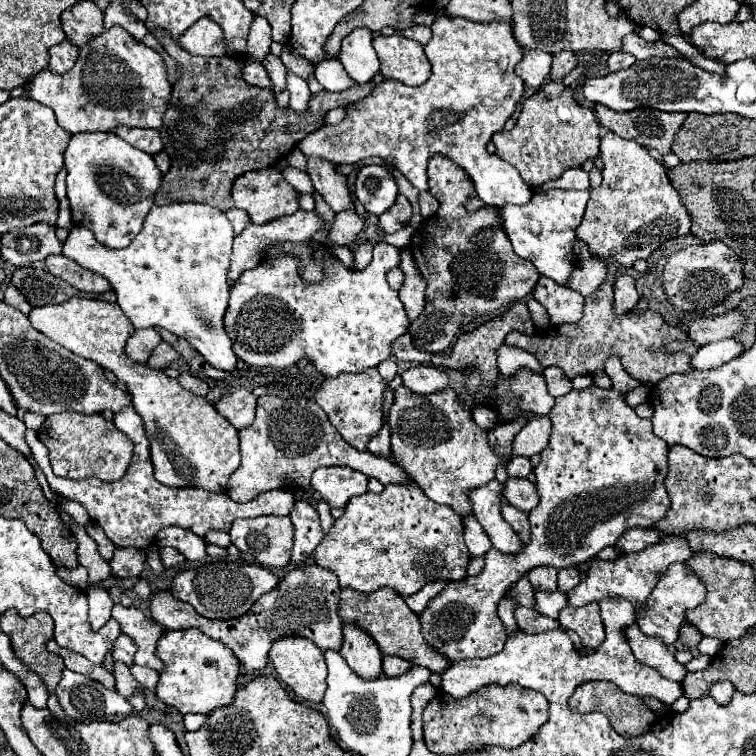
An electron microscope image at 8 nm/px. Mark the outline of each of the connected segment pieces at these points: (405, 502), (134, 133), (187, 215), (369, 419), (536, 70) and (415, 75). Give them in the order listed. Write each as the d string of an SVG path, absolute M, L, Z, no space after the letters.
M409 478L411 484L387 484L381 494L365 492L349 500L345 514L335 520L323 544L315 550L315 564L337 574L341 588L353 588L357 592L375 592L379 588L393 588L401 596L419 592L425 584L435 580L463 580L467 576L469 552L463 542L461 516L451 508L435 504L423 490Z
M119 126L115 134L123 140L127 140L131 146L147 152L147 154L157 154L163 150L161 134L159 130L147 130L147 128L129 128L129 126Z
M181 202L169 206L153 206L145 218L143 230L137 238L121 250L109 250L95 240L95 236L83 228L73 226L69 230L69 238L65 240L63 254L75 260L79 266L101 274L107 278L111 288L117 292L117 304L131 320L135 328L163 328L189 340L189 344L205 356L205 360L219 370L235 370L237 356L231 348L231 338L223 328L223 316L229 306L229 256L233 244L233 226L227 216L209 204L197 202Z
M369 368L359 374L339 374L333 378L325 378L315 392L315 402L325 410L331 424L347 444L357 450L367 450L367 440L371 440L371 436L375 436L375 432L379 432L379 428L383 426L381 402L385 388L387 384L379 376L377 368Z
M523 48L523 60L515 66L519 78L523 78L523 82L535 90L539 90L547 82L549 70L551 56L547 56L545 52L527 52L527 48Z
M403 34L375 36L373 48L381 60L383 78L395 78L407 86L421 86L431 76L431 64L419 42Z

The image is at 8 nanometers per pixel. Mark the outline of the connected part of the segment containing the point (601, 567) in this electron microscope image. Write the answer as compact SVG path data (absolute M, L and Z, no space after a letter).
M667 536L663 542L659 542L651 548L645 548L643 552L619 554L619 558L613 562L593 560L587 570L589 578L585 582L579 582L579 586L575 586L573 590L567 592L567 602L569 602L569 606L579 608L589 602L599 602L607 596L623 596L623 598L629 598L631 604L639 610L639 604L643 604L647 600L653 586L657 584L659 570L665 570L673 562L685 562L691 558L691 554L693 552L691 552L687 540L683 540L679 536Z

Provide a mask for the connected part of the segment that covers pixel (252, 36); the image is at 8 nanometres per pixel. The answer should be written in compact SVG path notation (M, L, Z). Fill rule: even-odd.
M257 16L251 24L249 36L247 36L247 60L253 62L263 62L265 56L269 54L269 46L271 46L271 26L267 24L265 18Z

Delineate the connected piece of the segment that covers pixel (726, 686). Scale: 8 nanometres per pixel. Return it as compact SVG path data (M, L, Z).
M721 680L721 682L717 682L717 684L711 684L709 694L711 694L719 704L727 704L727 702L731 700L731 696L733 696L733 690L735 690L735 686L733 686L729 680Z

